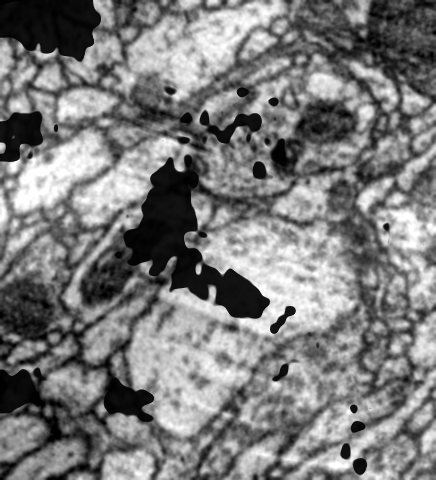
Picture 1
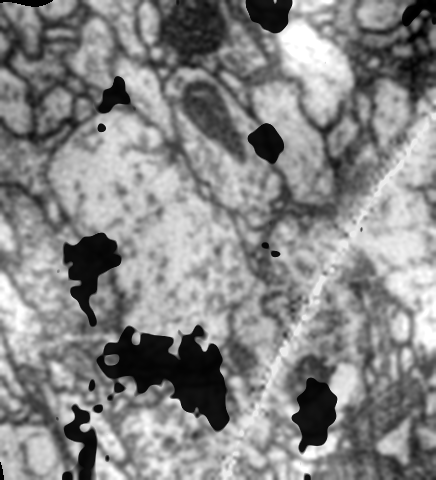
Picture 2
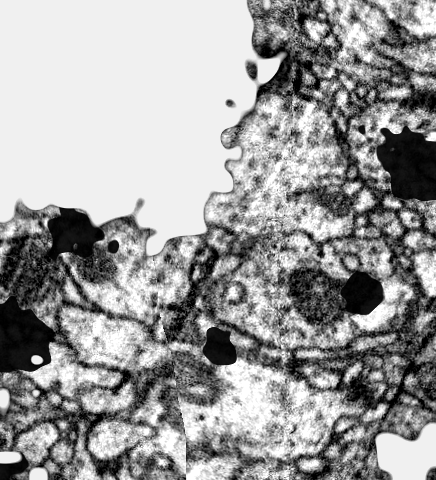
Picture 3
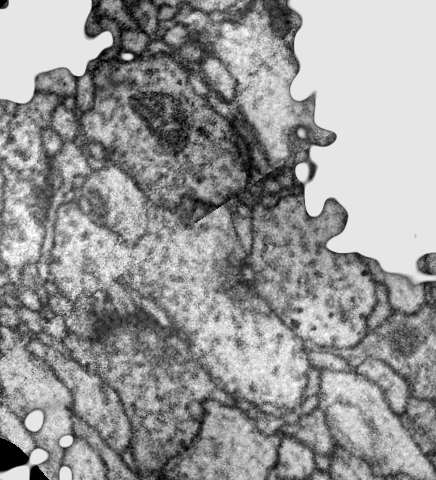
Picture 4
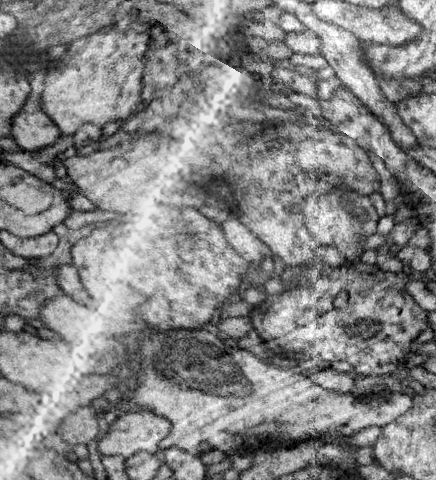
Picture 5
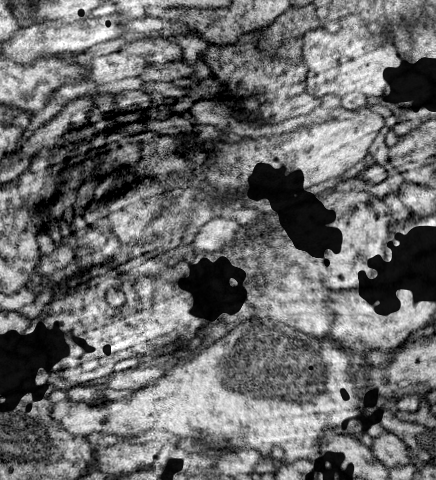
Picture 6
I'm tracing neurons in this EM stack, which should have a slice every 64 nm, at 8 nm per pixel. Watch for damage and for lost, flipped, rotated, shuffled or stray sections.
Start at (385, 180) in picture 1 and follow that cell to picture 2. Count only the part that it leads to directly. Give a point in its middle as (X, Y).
(239, 389)

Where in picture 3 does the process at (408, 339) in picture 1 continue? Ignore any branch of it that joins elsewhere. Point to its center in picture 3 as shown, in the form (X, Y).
(343, 54)

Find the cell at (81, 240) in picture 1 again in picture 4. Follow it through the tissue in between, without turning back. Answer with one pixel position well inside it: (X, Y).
(381, 312)

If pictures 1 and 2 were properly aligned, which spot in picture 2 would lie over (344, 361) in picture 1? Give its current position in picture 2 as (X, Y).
(84, 338)

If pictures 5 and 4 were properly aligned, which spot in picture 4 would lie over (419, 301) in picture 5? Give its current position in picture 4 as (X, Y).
(93, 92)

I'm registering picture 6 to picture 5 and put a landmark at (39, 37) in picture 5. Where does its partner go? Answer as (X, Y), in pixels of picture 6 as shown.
(389, 8)

